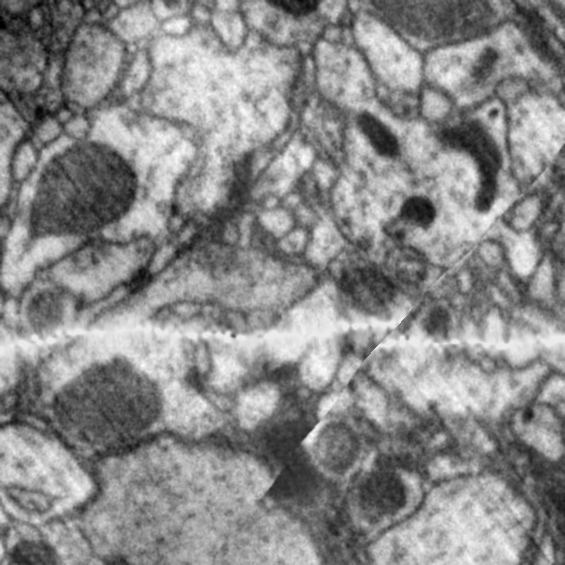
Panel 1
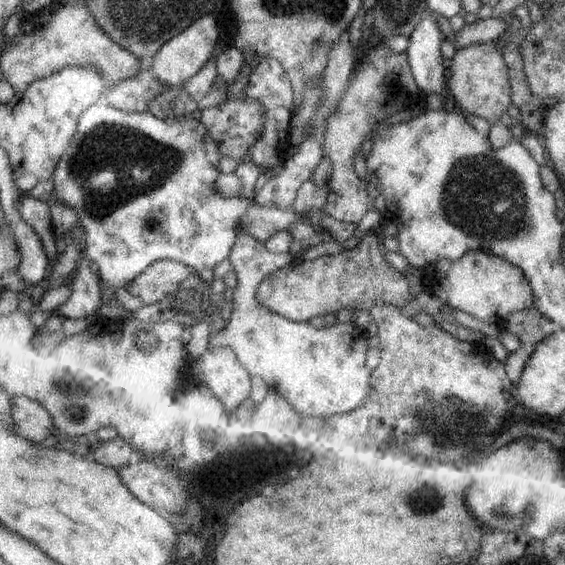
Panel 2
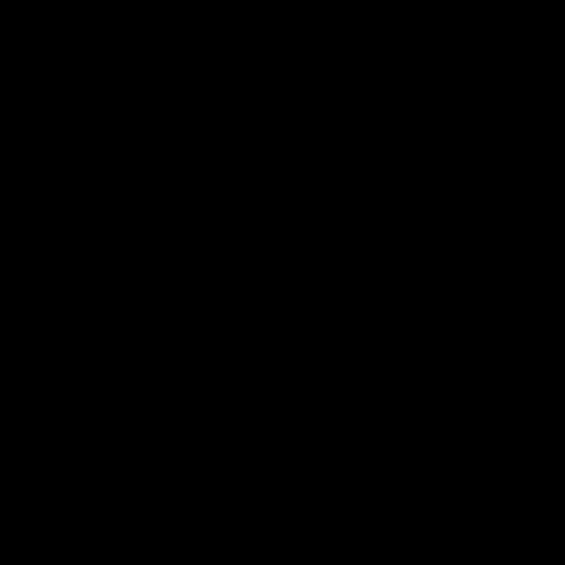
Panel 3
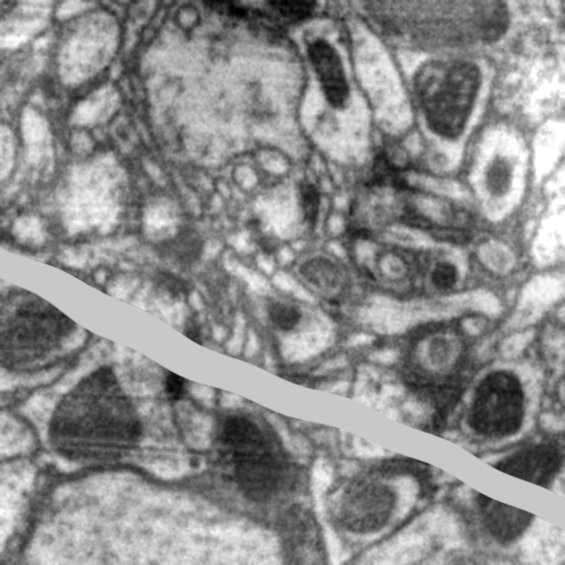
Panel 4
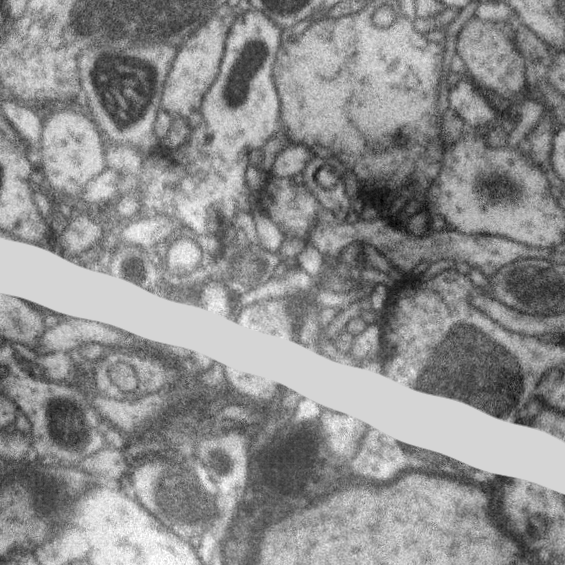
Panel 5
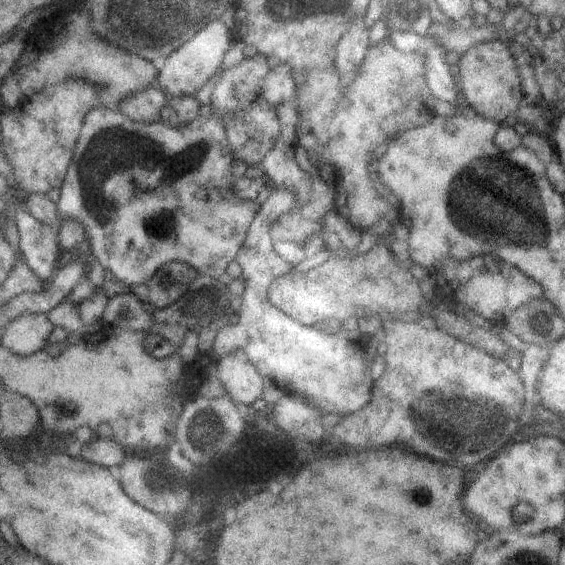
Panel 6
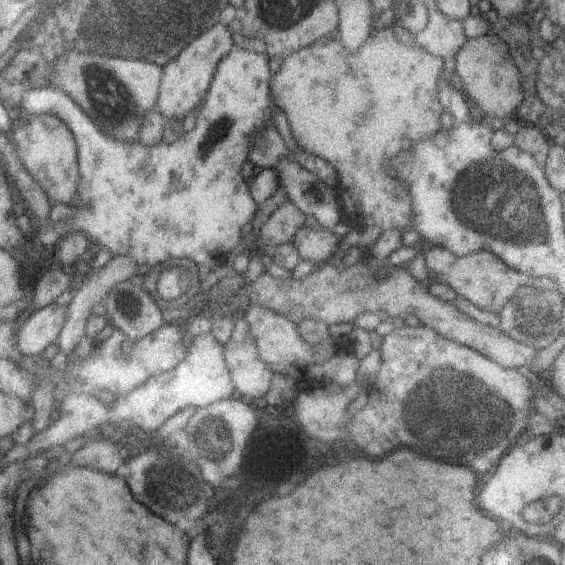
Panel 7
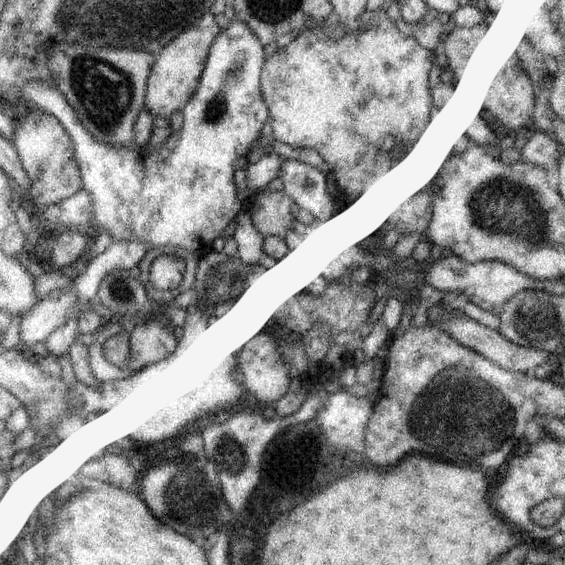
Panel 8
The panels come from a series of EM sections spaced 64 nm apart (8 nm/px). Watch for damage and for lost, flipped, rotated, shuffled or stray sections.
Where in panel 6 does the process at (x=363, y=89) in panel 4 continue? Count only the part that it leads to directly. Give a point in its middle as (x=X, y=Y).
(x=200, y=61)

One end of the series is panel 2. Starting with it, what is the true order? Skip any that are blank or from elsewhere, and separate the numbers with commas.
2, 6, 1, 7, 8, 5, 4

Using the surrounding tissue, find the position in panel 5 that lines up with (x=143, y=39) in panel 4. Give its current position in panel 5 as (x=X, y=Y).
(x=432, y=42)

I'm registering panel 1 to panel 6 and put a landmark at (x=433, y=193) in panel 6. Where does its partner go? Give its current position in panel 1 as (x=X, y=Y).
(x=148, y=180)

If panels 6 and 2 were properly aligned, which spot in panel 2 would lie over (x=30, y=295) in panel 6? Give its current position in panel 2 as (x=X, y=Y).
(x=21, y=292)

